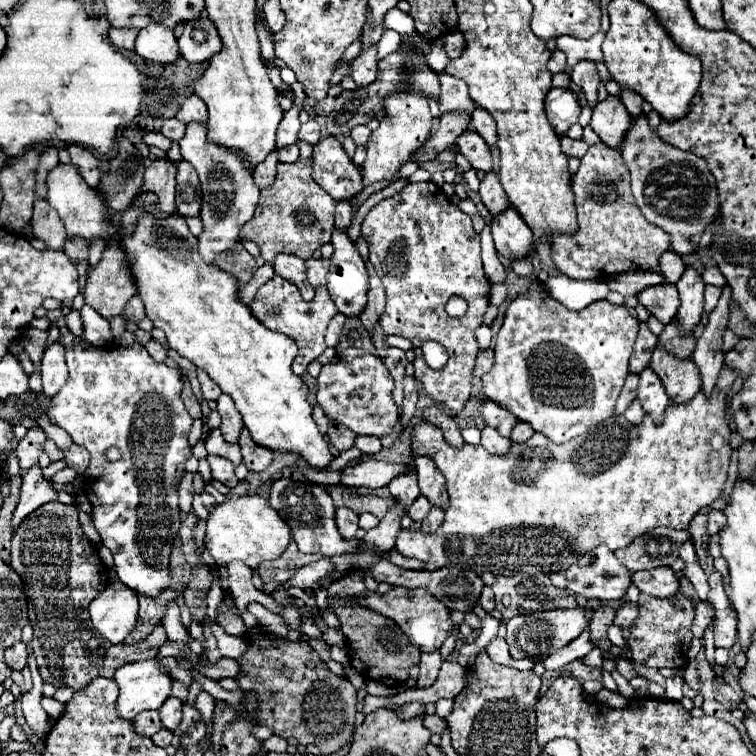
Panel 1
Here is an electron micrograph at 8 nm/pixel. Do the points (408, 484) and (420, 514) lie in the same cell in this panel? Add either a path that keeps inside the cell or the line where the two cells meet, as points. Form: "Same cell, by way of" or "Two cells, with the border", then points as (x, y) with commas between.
Two cells, with the border (406, 510), (414, 503), (414, 500), (416, 500), (416, 498), (418, 498), (418, 496), (421, 495)

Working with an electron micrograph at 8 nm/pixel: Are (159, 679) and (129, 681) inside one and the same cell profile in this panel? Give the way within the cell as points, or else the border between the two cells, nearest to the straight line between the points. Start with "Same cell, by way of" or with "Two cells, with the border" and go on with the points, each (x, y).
Same cell, by way of (143, 685)

